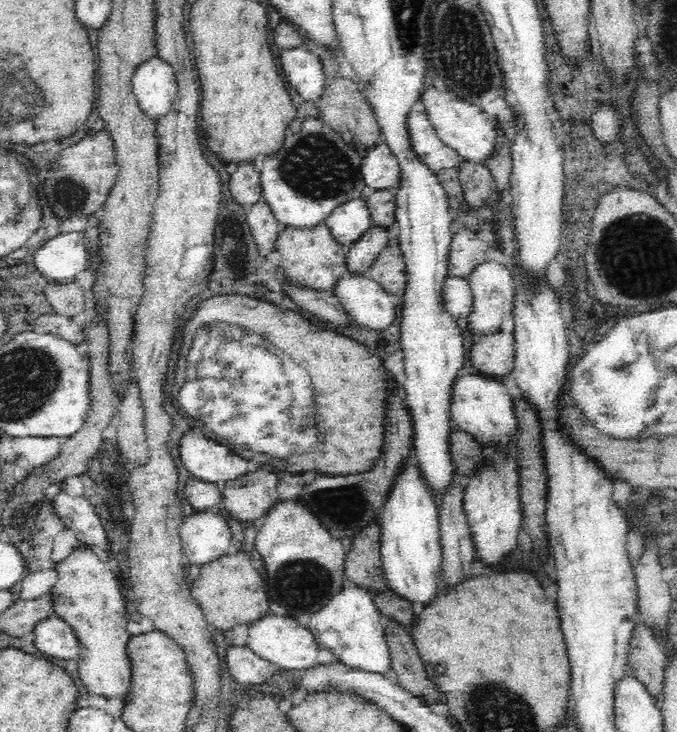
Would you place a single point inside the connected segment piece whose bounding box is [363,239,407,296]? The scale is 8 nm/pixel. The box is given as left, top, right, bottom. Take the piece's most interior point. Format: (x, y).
(389, 269)

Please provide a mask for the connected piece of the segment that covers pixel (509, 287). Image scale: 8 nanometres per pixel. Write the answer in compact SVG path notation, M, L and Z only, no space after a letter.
M494 260L478 264L469 274L469 285L473 294L473 311L466 320L474 336L498 332L500 325L512 314L513 284L510 270Z

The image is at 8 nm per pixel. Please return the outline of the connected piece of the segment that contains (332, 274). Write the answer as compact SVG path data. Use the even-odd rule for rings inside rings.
M325 224L316 226L286 226L280 231L275 242L275 250L280 255L278 267L290 282L309 286L316 290L332 292L336 282L347 272L349 248L340 244Z

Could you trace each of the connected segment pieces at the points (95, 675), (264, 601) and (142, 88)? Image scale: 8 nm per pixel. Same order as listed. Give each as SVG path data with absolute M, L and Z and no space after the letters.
M84 545L78 546L65 559L55 564L58 580L52 588L55 616L63 619L76 632L80 641L78 671L88 692L104 697L104 700L126 702L132 684L132 661L128 657L128 641L132 634L128 631L129 618L126 614L127 604L122 602L118 588L119 578L110 570L110 564L100 561L96 553Z
M238 550L236 554L228 556L220 556L208 564L203 564L200 567L199 574L191 584L190 584L192 595L194 600L203 610L205 615L205 622L213 630L214 633L228 632L238 624L250 624L255 622L257 619L263 618L265 615L270 613L268 596L264 592L264 578L262 574L258 572L256 566L252 565L252 558L243 550Z
M158 54L140 62L131 81L140 109L148 117L157 122L170 111L178 92L175 70Z

